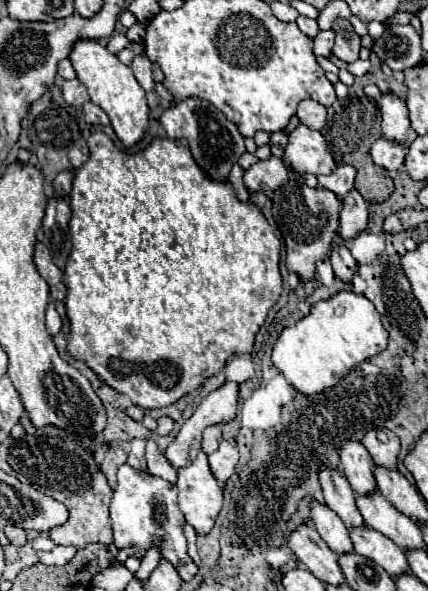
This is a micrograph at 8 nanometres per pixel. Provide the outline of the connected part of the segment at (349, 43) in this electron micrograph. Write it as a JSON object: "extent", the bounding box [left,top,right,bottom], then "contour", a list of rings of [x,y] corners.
{"extent":[333,20,361,62],"contour":[[[335,20],[335,48],[333,54],[343,62],[357,62],[361,50],[361,38],[349,24],[349,20]]]}

